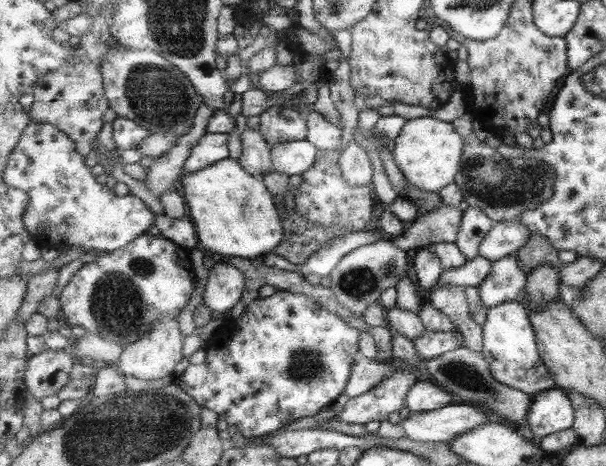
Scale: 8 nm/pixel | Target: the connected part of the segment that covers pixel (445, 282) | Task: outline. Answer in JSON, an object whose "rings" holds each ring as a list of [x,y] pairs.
{"rings":[[[484,256],[476,257],[466,262],[466,264],[460,268],[444,271],[442,273],[442,278],[439,278],[439,282],[435,285],[435,289],[431,290],[430,295],[426,293],[423,296],[426,299],[430,298],[431,294],[434,293],[436,289],[440,289],[442,286],[462,286],[464,288],[468,288],[470,286],[480,287],[484,283],[485,278],[488,278],[488,275],[492,272],[492,267],[493,262],[491,260],[484,258]]]}

